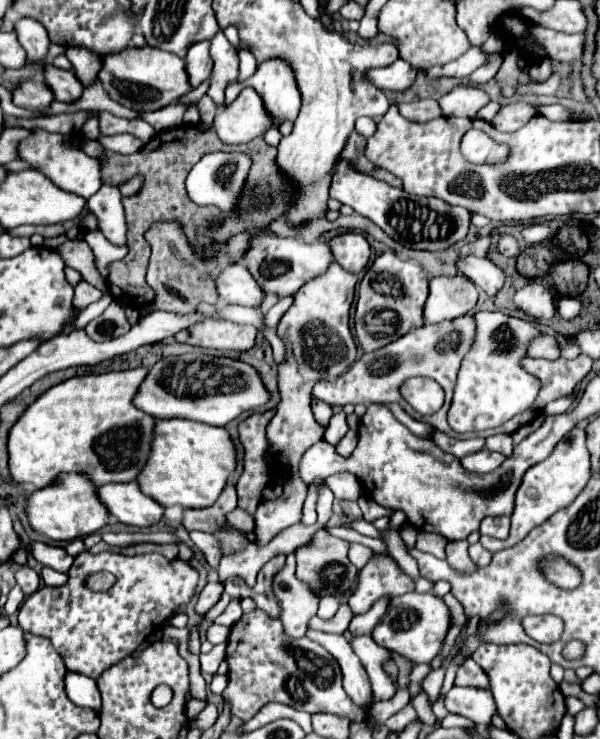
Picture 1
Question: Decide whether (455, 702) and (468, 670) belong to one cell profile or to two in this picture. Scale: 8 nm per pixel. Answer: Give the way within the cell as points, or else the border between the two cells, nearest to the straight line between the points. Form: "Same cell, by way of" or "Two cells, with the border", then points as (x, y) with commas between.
Two cells, with the border (455, 684), (457, 686), (462, 687), (475, 687), (478, 689), (485, 689), (486, 691), (491, 691)

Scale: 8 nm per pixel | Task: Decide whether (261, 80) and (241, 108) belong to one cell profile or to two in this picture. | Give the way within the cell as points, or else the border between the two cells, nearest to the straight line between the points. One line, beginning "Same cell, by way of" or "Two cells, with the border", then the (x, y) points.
Two cells, with the border (248, 87), (253, 87), (255, 92), (258, 92), (258, 95), (263, 99), (268, 113), (277, 118), (281, 123)

